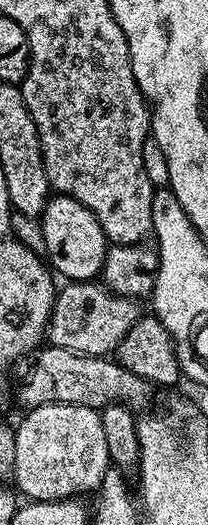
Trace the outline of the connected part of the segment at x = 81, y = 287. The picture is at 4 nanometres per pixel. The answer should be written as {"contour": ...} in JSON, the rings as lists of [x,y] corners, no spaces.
{"contour":[[[94,280],[89,282],[67,281],[65,285],[66,287],[63,290],[61,287],[57,291],[50,324],[46,328],[46,338],[49,345],[68,348],[77,354],[113,355],[117,351],[120,340],[124,340],[124,336],[128,336],[128,328],[132,328],[132,324],[136,324],[139,320],[139,303],[133,298],[125,298],[119,294],[113,294],[112,291]]]}

